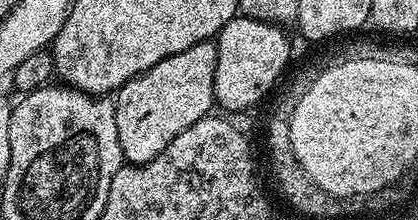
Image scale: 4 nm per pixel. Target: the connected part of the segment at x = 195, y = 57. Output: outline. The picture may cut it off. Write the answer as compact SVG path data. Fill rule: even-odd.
M215 40L194 43L186 51L178 51L178 55L170 55L162 59L162 63L154 63L142 75L130 79L116 90L116 122L118 123L118 143L122 147L122 155L129 165L145 165L150 163L186 127L198 123L198 119L209 116L213 112L216 96L214 95L214 69L218 51Z

